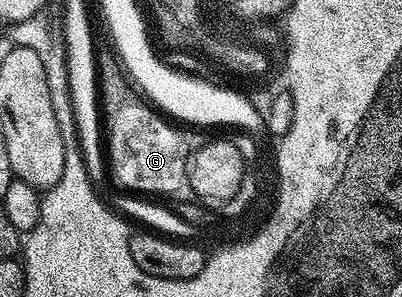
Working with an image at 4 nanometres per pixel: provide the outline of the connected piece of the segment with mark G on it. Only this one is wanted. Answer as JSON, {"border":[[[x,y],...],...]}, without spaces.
{"border":[[[110,41],[95,42],[95,72],[97,101],[101,107],[102,121],[105,123],[105,150],[109,155],[109,170],[113,178],[115,174],[116,180],[124,186],[124,191],[138,192],[143,196],[175,194],[179,189],[184,189],[187,186],[187,159],[191,157],[192,147],[187,146],[186,136],[178,130],[180,127],[164,117],[132,81]]]}

